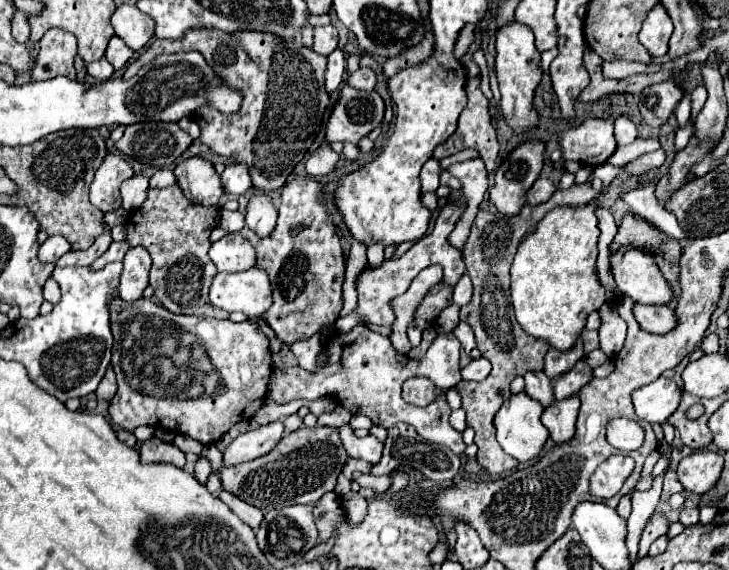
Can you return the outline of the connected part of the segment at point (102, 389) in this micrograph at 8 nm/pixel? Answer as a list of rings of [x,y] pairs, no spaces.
[[[109,367],[109,369],[107,369],[107,373],[105,373],[105,377],[101,379],[101,383],[99,383],[99,387],[97,387],[95,395],[97,395],[99,399],[111,401],[115,393],[117,393],[117,383],[115,383],[115,373],[113,373],[113,369]]]

